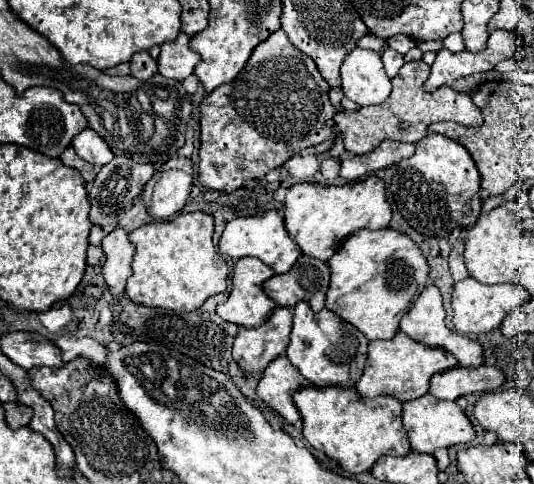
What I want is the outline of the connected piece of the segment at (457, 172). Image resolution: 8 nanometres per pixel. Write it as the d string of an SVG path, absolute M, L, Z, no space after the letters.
M428 135L416 145L416 153L398 163L390 181L400 215L426 237L448 237L454 229L472 227L480 215L480 171L470 153L444 135Z

